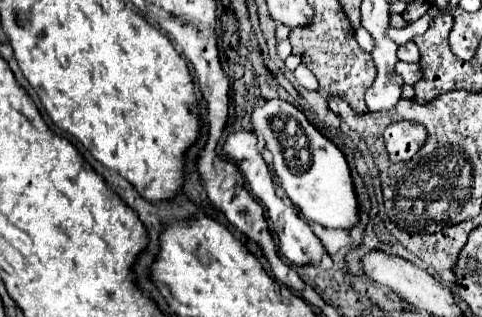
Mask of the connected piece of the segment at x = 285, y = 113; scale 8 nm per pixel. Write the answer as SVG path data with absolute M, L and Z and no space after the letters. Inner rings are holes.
M282 99L266 101L254 109L252 129L264 137L266 147L274 155L274 171L282 179L282 189L310 221L320 223L326 229L344 231L358 225L360 205L348 161L330 139L310 125L302 111Z

